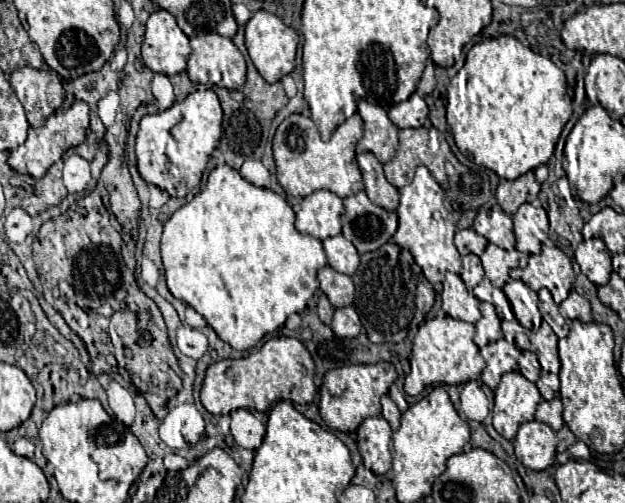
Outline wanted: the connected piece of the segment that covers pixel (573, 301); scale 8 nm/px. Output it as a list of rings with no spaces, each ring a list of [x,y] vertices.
[[[571,290],[569,298],[561,302],[559,306],[561,316],[569,318],[569,320],[581,320],[581,322],[591,322],[591,304],[587,298],[579,296],[575,290]]]

